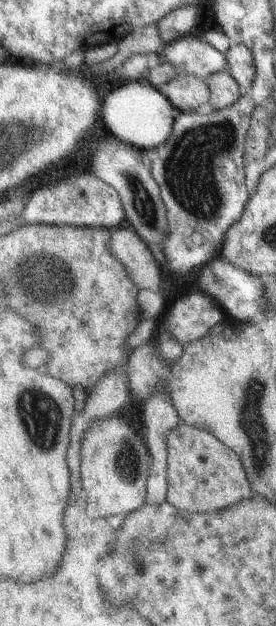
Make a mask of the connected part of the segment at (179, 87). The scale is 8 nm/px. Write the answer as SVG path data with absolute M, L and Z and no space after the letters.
M180 73L166 84L164 95L182 112L194 110L202 103L210 102L210 90L204 78L192 73Z

